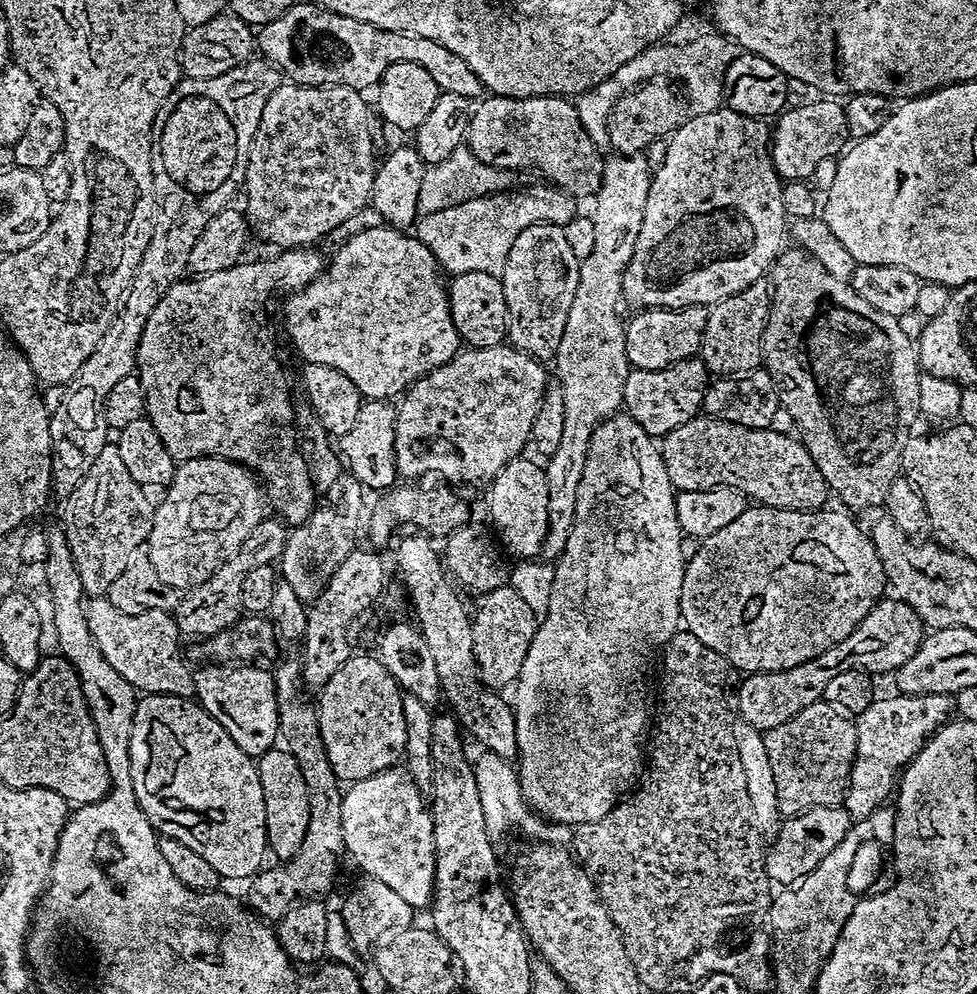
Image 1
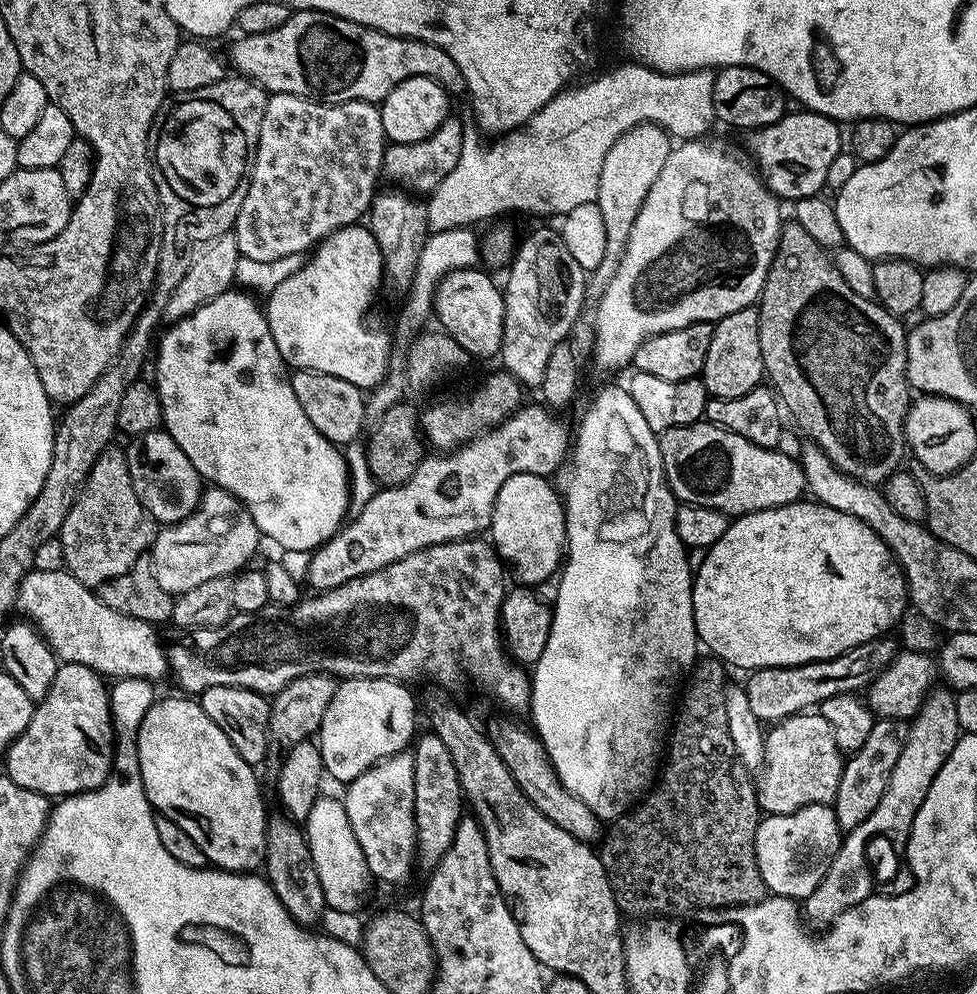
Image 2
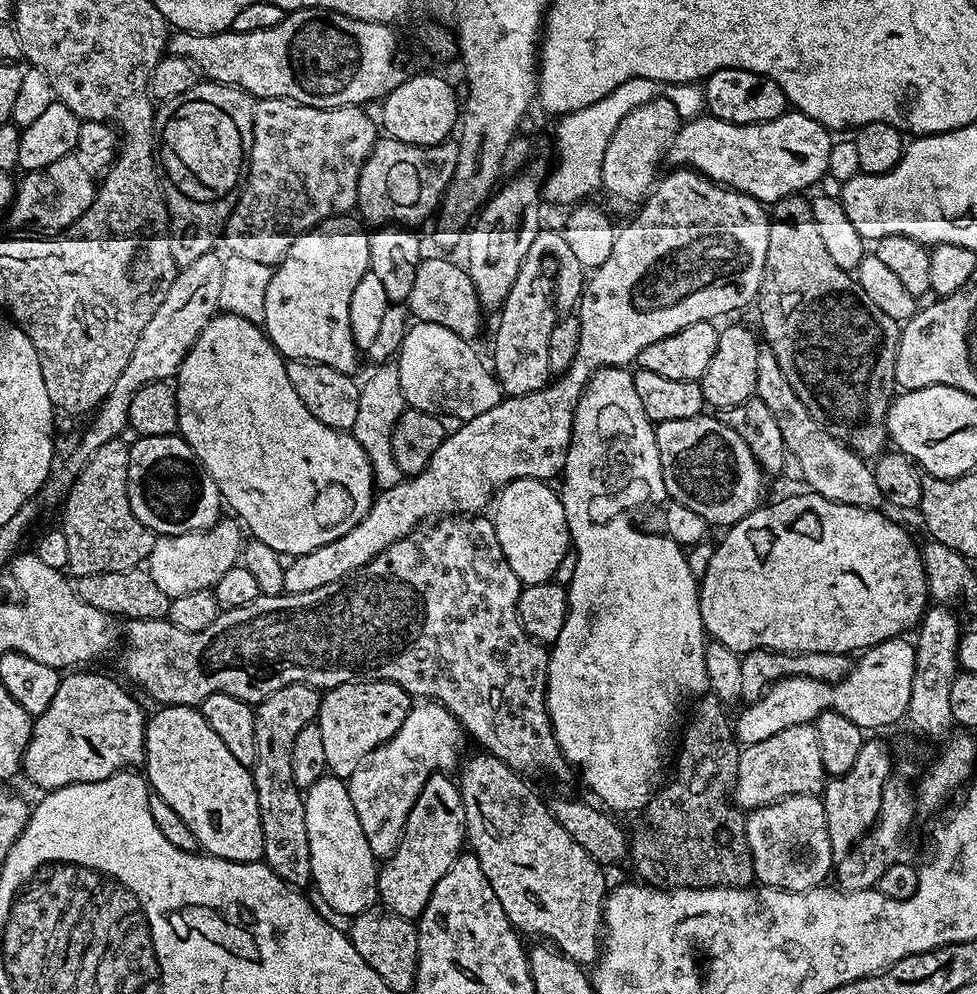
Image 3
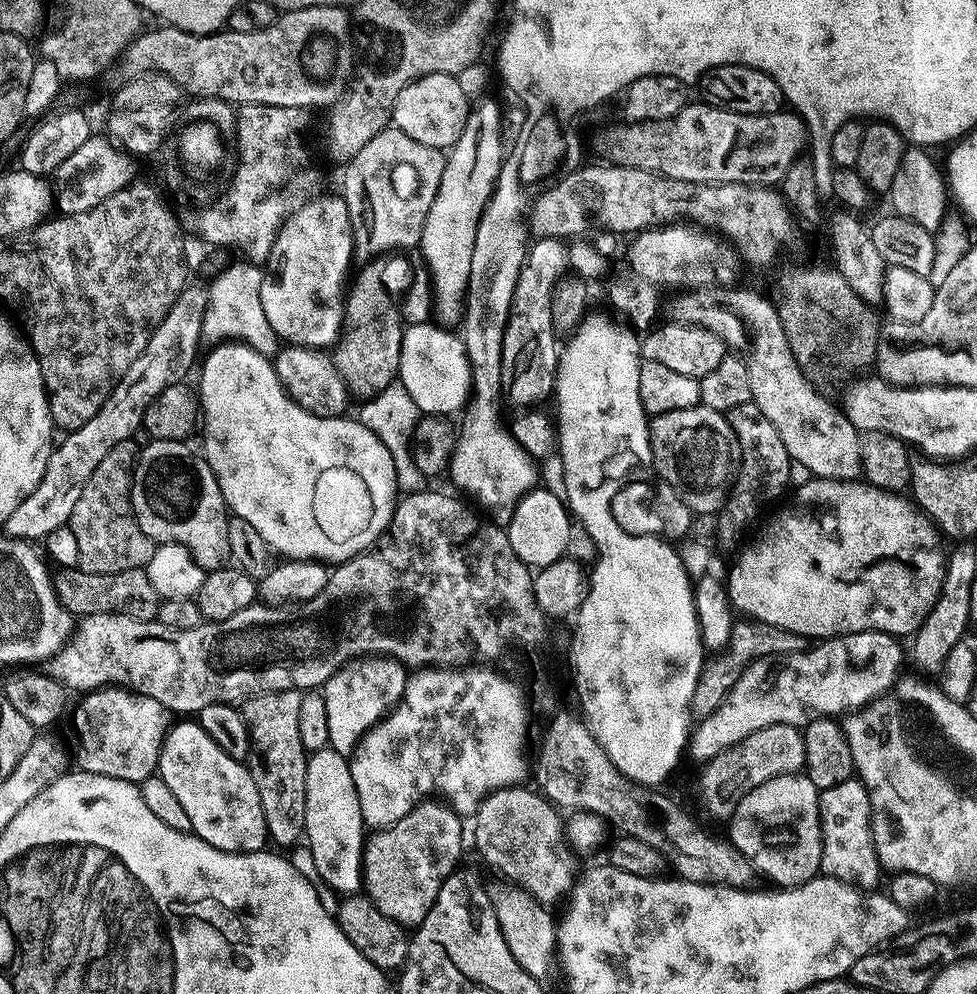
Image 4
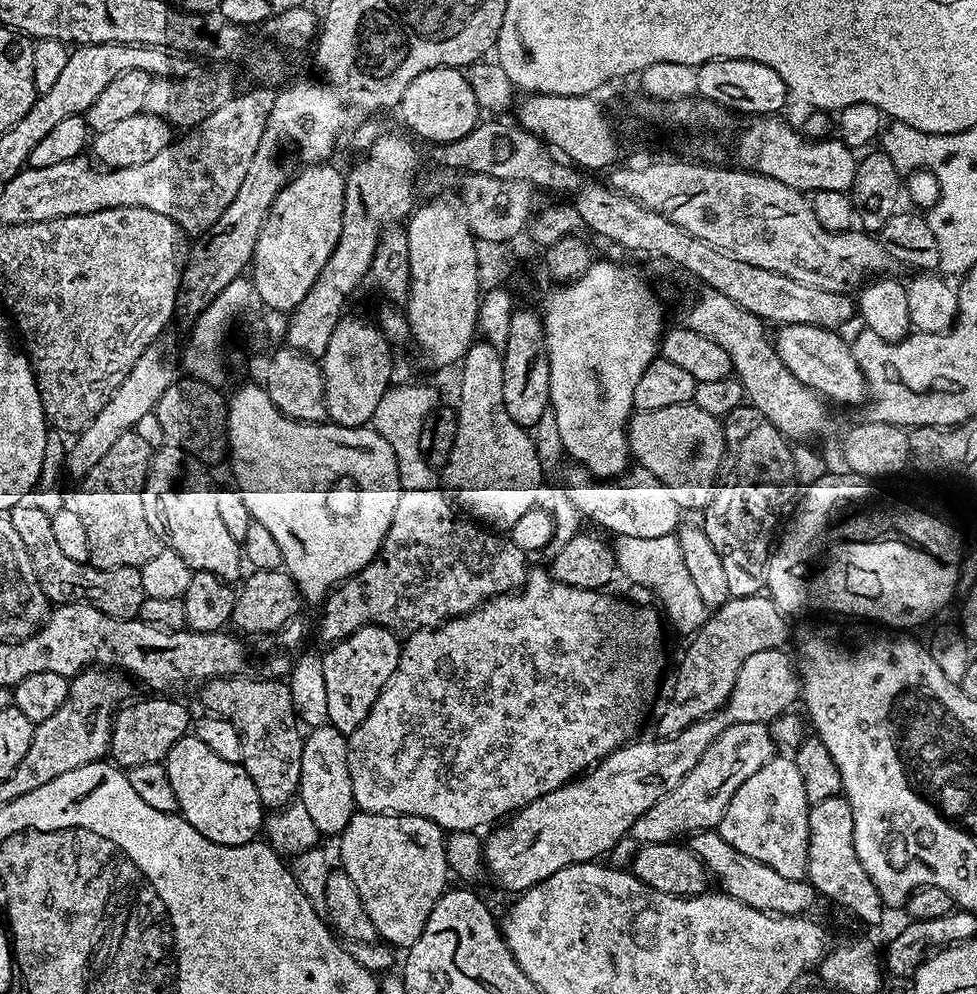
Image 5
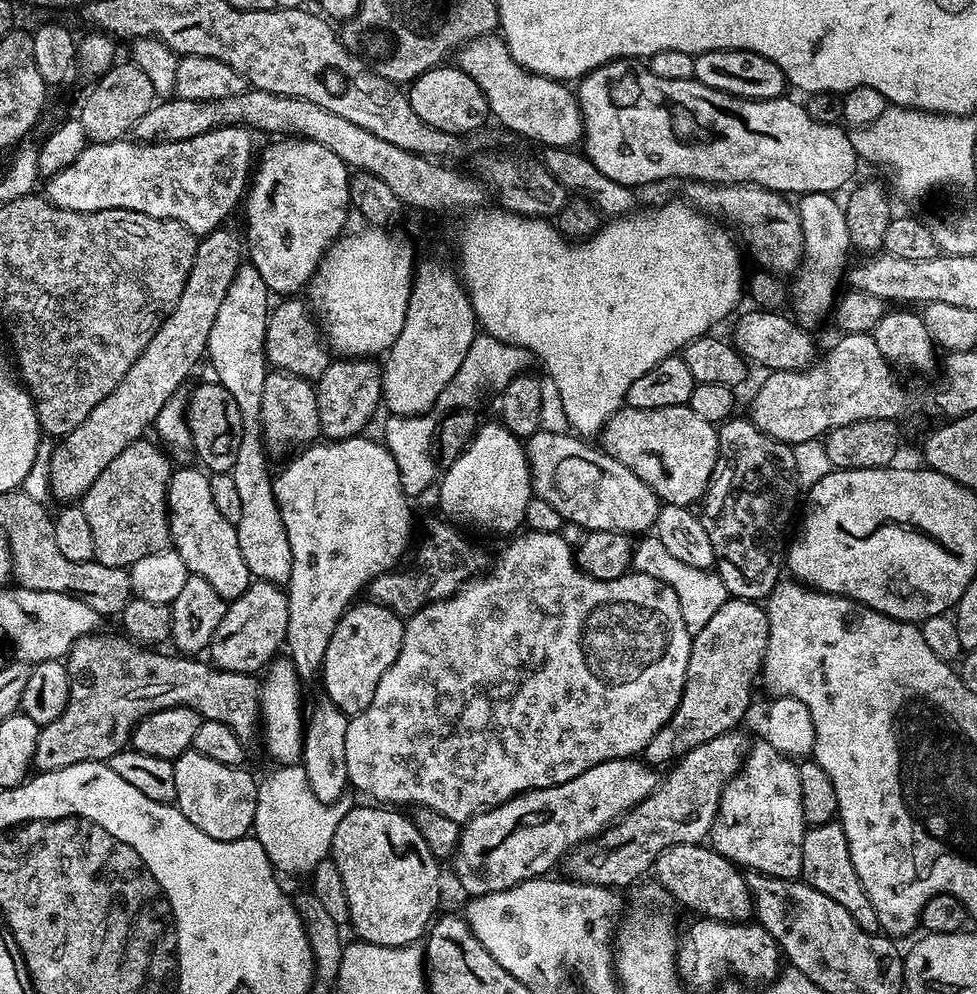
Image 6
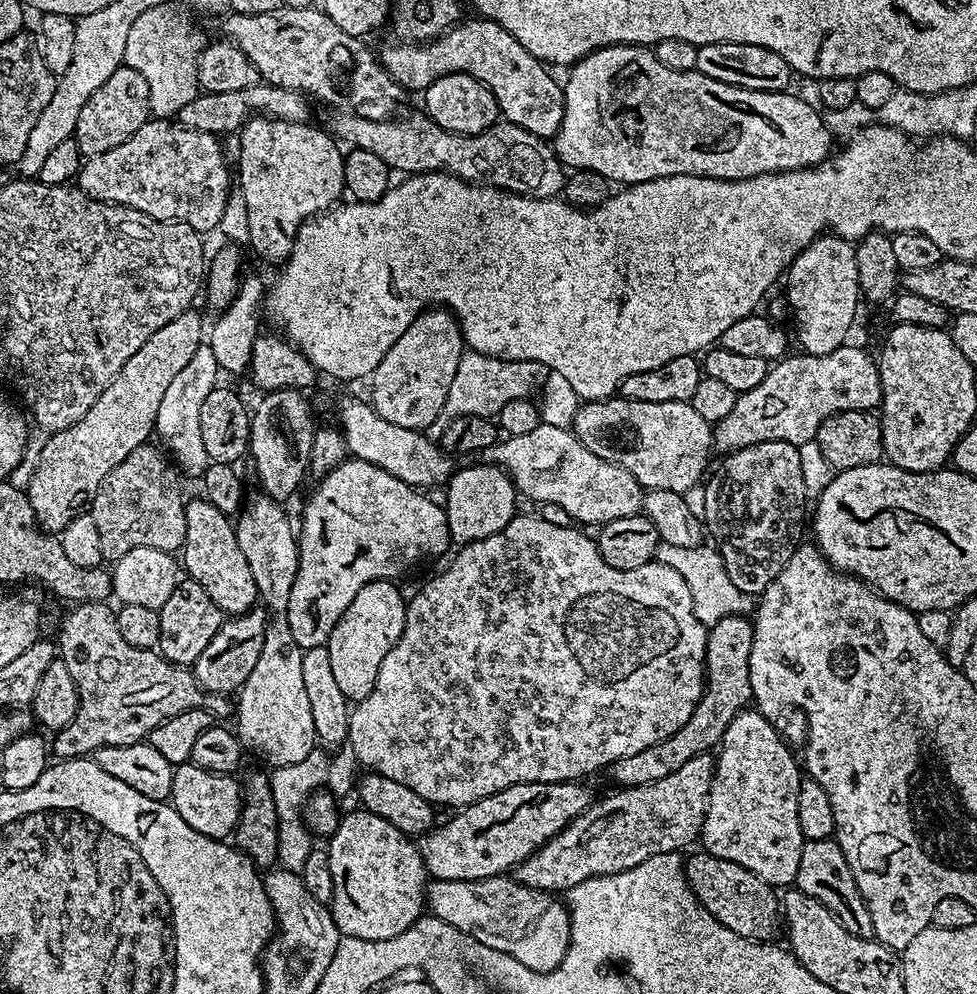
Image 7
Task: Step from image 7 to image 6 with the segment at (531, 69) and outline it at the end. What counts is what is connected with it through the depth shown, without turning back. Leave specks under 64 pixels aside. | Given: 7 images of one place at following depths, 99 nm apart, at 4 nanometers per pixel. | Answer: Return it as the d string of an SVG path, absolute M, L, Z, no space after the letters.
M499 35L474 38L455 53L454 64L478 82L482 94L488 99L491 119L509 128L514 135L525 136L544 148L571 149L581 143L584 119L577 93L573 89L571 92L567 83L527 72L518 62L514 62Z

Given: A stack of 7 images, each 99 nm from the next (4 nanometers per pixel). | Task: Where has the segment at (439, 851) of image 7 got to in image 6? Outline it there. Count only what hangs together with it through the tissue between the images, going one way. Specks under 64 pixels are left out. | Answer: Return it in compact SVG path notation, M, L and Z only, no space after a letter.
M640 758L607 760L598 766L590 766L585 772L578 774L578 778L570 778L570 782L520 792L496 808L479 812L473 820L461 827L458 846L450 857L457 882L468 891L469 897L474 897L494 894L527 880L547 877L551 873L548 871L555 864L557 867L573 848L594 839L597 834L615 824L635 804L642 802L642 798L650 795L658 783L656 774L657 769Z

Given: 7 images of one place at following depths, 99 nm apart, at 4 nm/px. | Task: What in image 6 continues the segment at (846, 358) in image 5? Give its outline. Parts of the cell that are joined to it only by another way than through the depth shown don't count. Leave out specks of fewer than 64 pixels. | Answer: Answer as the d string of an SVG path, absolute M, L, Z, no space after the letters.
M780 310L751 311L741 311L735 317L736 329L732 332L733 337L731 336L736 351L745 360L753 365L761 364L764 370L798 372L817 359L816 344L812 341L813 333L807 328L801 328L791 315L783 316L785 313Z

